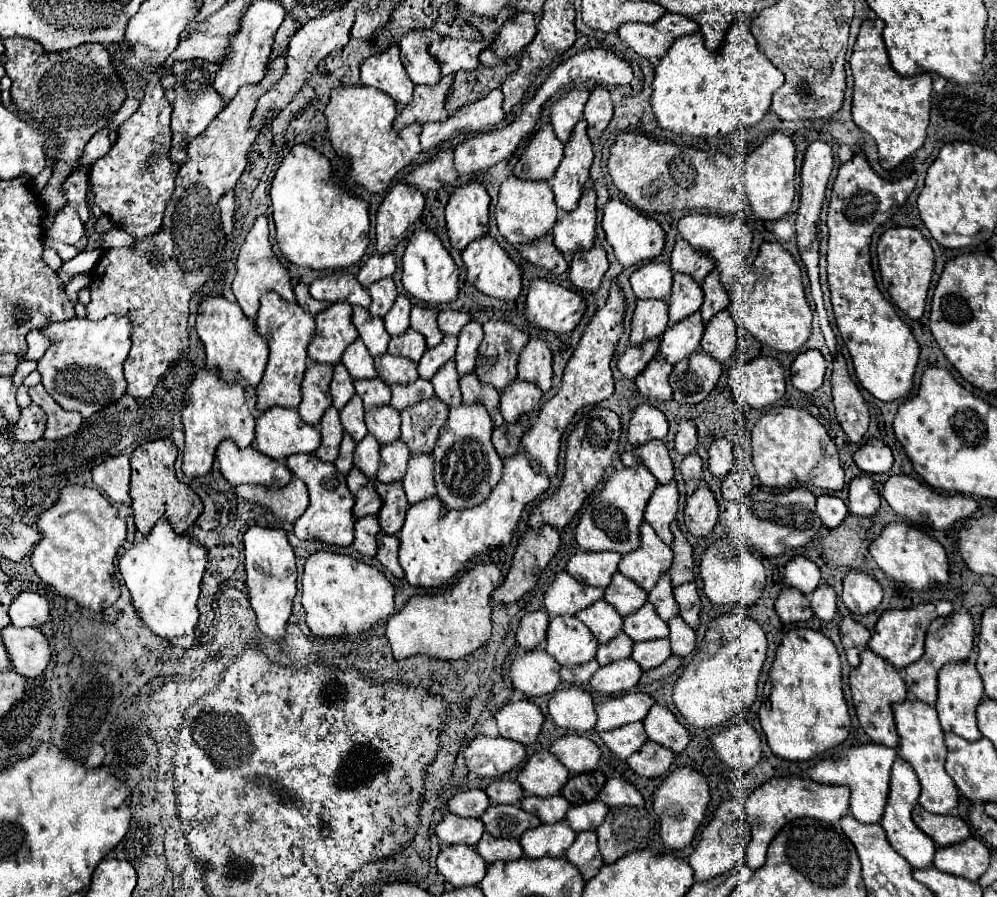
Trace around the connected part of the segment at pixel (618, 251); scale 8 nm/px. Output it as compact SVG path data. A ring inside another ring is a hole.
M610 199L604 205L604 219L602 219L602 227L606 231L606 239L614 249L616 259L624 265L636 265L636 263L644 263L644 261L652 261L656 259L666 243L666 231L652 219L642 215L640 211L636 211L634 207L626 205L620 199Z

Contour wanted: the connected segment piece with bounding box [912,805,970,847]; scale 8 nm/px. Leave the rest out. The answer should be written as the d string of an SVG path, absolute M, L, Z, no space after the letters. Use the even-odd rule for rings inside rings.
M916 805L912 809L914 823L940 847L960 843L970 837L970 827L960 819L952 815L936 815L930 811L924 811L924 807Z

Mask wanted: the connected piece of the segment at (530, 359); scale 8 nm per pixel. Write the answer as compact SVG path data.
M534 337L528 341L518 359L518 379L536 383L542 391L552 387L552 351L546 339Z

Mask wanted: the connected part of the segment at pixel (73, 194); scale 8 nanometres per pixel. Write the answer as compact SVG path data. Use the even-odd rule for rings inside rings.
M80 167L70 175L70 179L62 185L62 191L66 195L66 201L74 207L78 207L80 219L86 223L90 219L90 209L86 205L86 191L88 191L88 167Z

